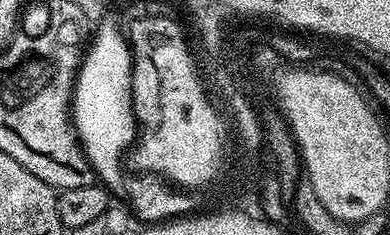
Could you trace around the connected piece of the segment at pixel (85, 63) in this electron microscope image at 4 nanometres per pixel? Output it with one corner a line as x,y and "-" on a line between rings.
110,18
99,28
97,25
81,57
72,93
72,123
97,179
111,193
125,193
124,157
135,141
136,121
131,96
131,50
117,19

